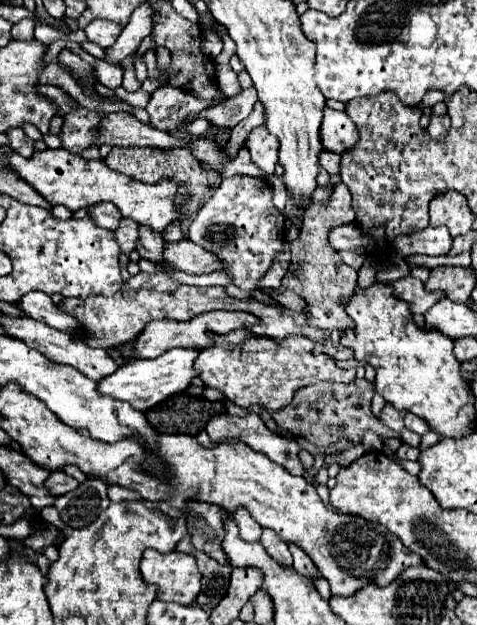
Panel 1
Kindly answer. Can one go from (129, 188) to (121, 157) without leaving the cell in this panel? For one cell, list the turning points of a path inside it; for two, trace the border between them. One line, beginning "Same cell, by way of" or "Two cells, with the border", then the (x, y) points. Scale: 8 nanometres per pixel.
Two cells, with the border (103, 159), (112, 170), (121, 172), (126, 176), (131, 176), (136, 180), (141, 180), (146, 184), (153, 184), (162, 178), (168, 178)

